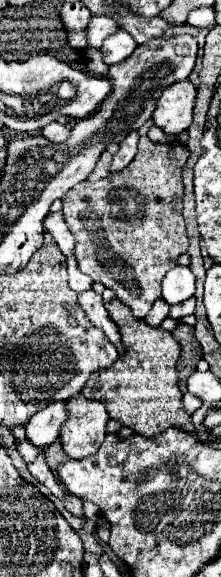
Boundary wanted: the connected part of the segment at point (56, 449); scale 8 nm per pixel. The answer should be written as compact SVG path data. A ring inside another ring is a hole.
M57 440L55 444L51 444L51 448L47 448L47 462L49 462L51 468L55 468L57 464L67 462L67 456L65 456L65 452L63 452L59 440Z

